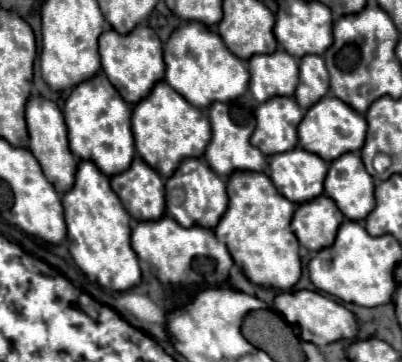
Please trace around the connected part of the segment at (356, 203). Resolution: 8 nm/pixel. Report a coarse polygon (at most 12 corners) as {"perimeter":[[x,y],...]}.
{"perimeter":[[348,152],[330,164],[324,194],[348,220],[374,208],[374,178]]}

